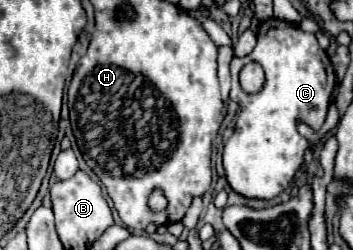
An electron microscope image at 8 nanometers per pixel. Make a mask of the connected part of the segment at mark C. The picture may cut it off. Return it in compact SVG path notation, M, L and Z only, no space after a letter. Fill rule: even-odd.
M275 17L259 23L255 49L245 57L231 59L229 97L237 101L239 113L235 131L225 143L223 167L229 185L237 193L257 199L273 199L281 195L309 149L307 139L297 131L297 123L311 123L311 129L323 125L335 83L331 61L313 33L305 33L297 23L287 23ZM249 61L259 61L265 71L265 85L253 95L245 93L239 85L239 71Z

